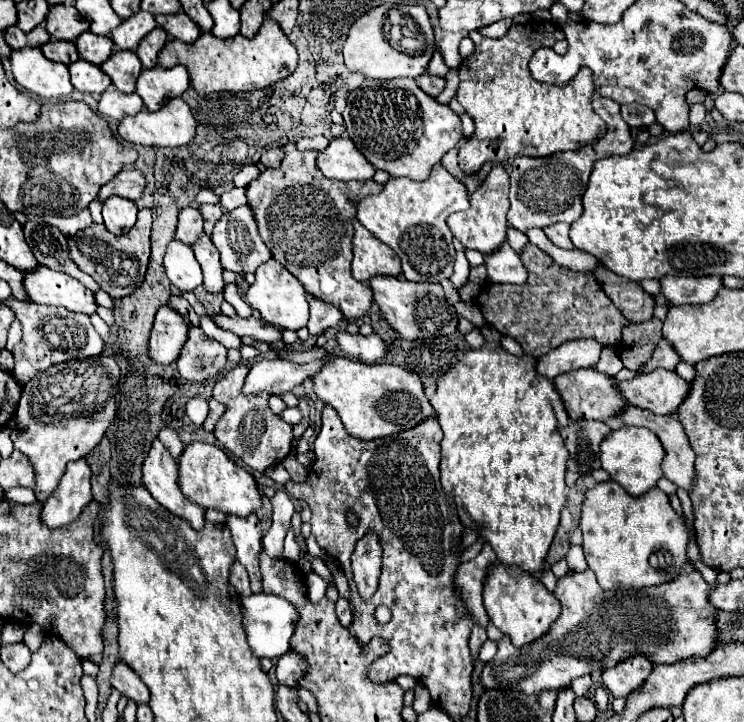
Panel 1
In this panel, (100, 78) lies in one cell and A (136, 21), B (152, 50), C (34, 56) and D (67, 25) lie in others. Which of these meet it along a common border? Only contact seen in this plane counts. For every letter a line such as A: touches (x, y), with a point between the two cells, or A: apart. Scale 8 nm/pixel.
A: apart
B: apart
C: touches (70, 76)
D: apart

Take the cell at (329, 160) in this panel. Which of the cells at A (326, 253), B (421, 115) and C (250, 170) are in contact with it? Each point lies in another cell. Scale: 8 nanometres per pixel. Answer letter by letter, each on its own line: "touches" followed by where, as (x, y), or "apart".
A: touches (336, 179)
B: touches (362, 154)
C: apart

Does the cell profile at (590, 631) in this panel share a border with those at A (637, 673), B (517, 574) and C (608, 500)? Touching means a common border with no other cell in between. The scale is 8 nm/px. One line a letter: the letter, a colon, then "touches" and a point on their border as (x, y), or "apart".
A: touches (628, 657)
B: touches (544, 633)
C: touches (629, 588)

